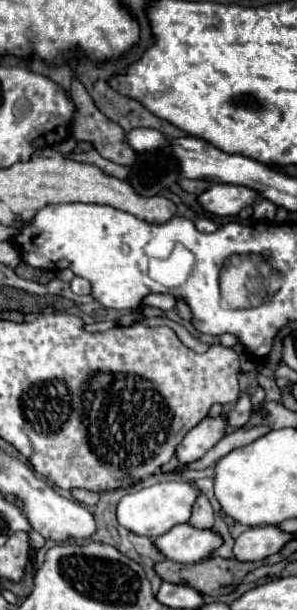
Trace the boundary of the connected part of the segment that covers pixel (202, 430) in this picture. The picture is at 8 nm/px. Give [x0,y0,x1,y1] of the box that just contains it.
[176,416,226,464]

